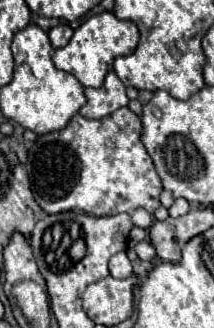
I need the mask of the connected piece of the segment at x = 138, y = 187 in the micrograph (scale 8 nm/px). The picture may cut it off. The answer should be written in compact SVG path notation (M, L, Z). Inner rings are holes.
M127 106L99 120L89 120L83 118L81 114L75 114L63 130L39 136L29 152L27 172L35 200L47 214L73 210L91 216L113 216L121 212L133 214L137 208L145 208L147 212L153 214L161 206L159 194L163 186L155 172L151 156L141 144L141 118Z

